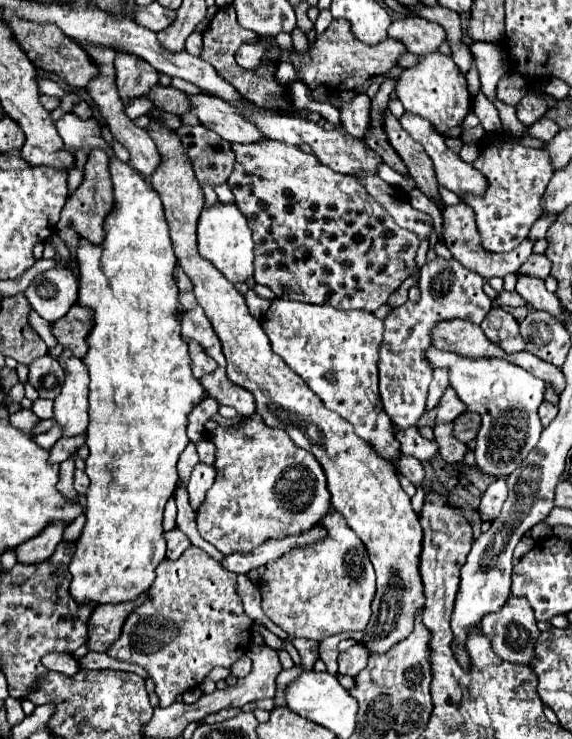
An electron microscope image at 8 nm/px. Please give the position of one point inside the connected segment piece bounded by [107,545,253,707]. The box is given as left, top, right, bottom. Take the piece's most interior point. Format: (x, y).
(193, 620)

